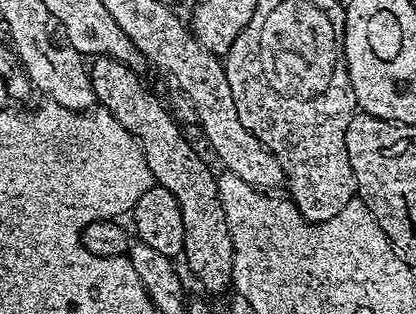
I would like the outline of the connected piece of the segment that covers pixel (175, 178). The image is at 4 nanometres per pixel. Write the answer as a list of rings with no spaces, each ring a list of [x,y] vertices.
[[[97,58],[89,68],[93,80],[93,92],[100,107],[110,112],[120,123],[137,137],[145,151],[154,181],[160,187],[175,194],[181,203],[185,226],[185,252],[189,256],[189,268],[193,276],[209,292],[221,292],[235,280],[235,253],[233,235],[229,229],[227,214],[217,189],[218,177],[197,157],[197,152],[185,141],[177,129],[173,116],[161,105],[155,93],[149,92],[142,77],[126,64],[117,60]]]

